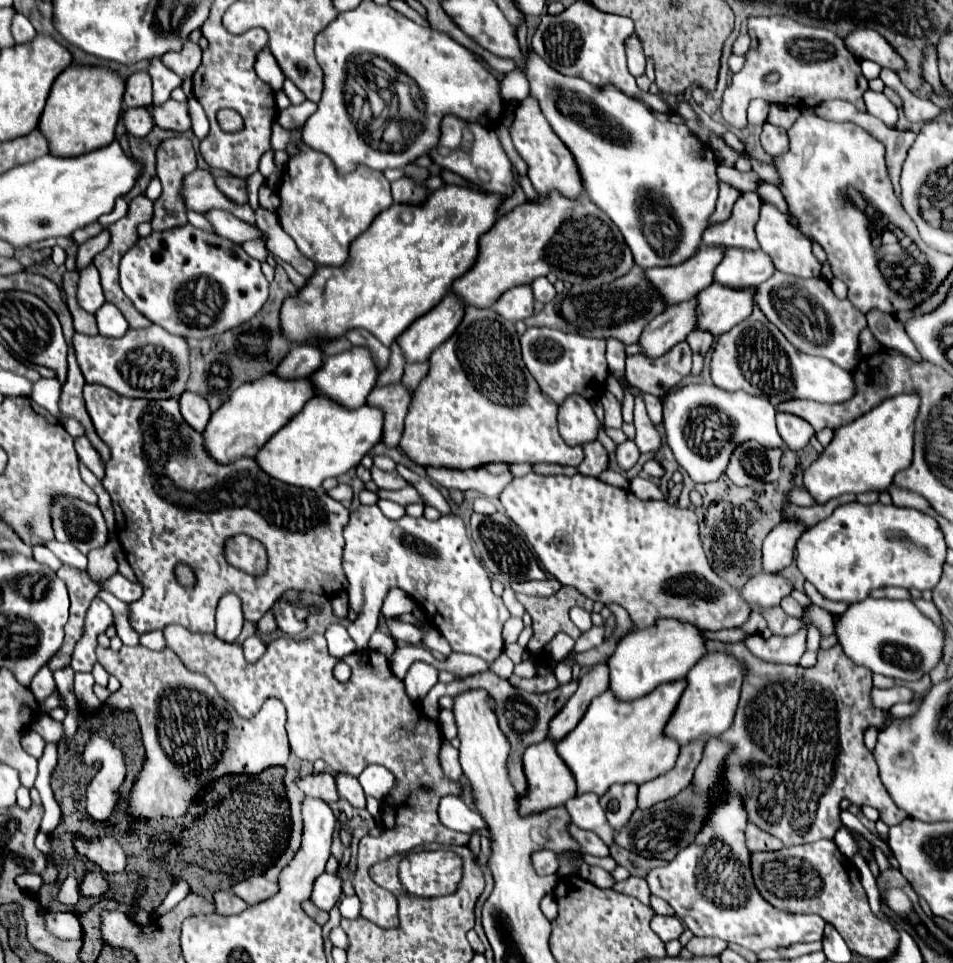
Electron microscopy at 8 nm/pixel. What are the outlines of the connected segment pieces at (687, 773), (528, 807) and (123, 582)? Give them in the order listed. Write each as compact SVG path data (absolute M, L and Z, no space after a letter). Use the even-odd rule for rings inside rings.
M698 740L698 744L688 744L686 748L680 748L676 766L670 772L642 784L638 788L638 810L648 810L654 804L668 800L676 796L678 792L682 792L694 776L694 768L698 760L702 758L704 744L706 740Z
M544 740L542 744L534 744L530 748L526 748L524 752L524 774L526 774L526 794L518 798L518 812L522 816L530 816L530 814L538 814L556 806L564 806L566 800L570 800L574 796L574 776L570 776L570 772L566 772L566 764L562 764L562 760L558 760L558 754L554 752L556 744L550 740Z
M117 572L108 580L100 584L100 590L104 590L118 596L124 602L136 600L143 594L142 586L139 583L133 583L125 578L120 572Z

